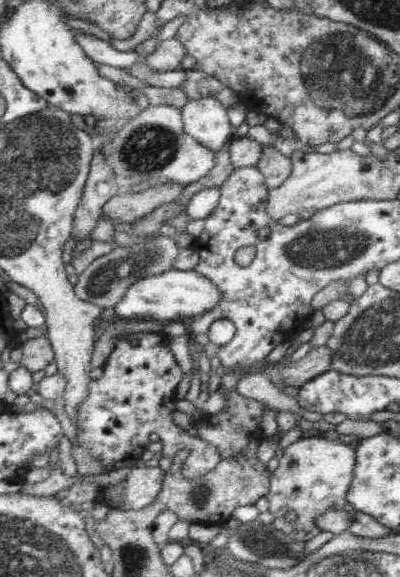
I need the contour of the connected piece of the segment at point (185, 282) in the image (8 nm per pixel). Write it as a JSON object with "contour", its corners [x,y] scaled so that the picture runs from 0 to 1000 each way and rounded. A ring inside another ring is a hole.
{"contour":[[[418,468],[405,475],[355,482],[320,497],[308,518],[285,530],[295,551],[345,551],[378,548],[385,555],[430,558],[438,555],[480,555],[513,541],[525,541],[555,520],[548,504],[520,482],[490,470]]]}

